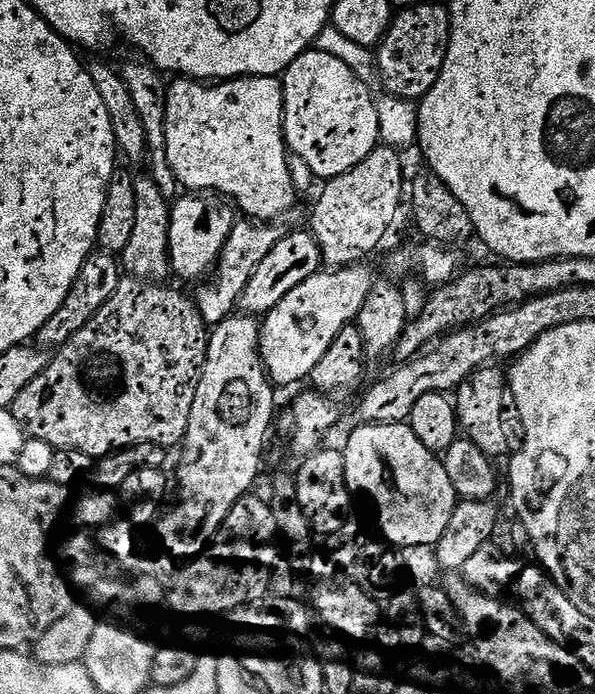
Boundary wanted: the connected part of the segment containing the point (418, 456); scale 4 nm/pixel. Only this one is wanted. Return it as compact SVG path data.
M407 423L361 425L353 430L348 448L343 449L349 488L372 507L372 516L381 534L392 543L389 545L409 550L439 544L458 503L443 459L422 446Z

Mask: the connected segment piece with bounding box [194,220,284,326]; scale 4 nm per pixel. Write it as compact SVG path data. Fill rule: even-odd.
M237 221L232 227L217 268L213 273L214 280L210 281L197 296L194 296L196 309L202 314L204 323L209 326L220 324L237 311L240 296L249 286L254 270L274 250L274 246L284 235L283 229L276 228L278 226L270 222L241 221L240 223Z

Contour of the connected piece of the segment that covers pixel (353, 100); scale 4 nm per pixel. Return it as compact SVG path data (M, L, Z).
M309 50L302 53L298 58L294 58L294 62L288 67L287 72L282 76L284 82L284 138L290 149L291 155L296 156L300 160L308 163L308 168L316 176L321 176L321 181L327 182L336 176L344 175L352 168L358 166L362 161L370 155L381 143L380 123L378 122L378 110L376 109L377 97L372 96L373 89L369 85L364 84L354 74L354 70L350 70L350 66L346 66L346 62L342 62L342 58L334 58L334 54L326 54L319 50Z

